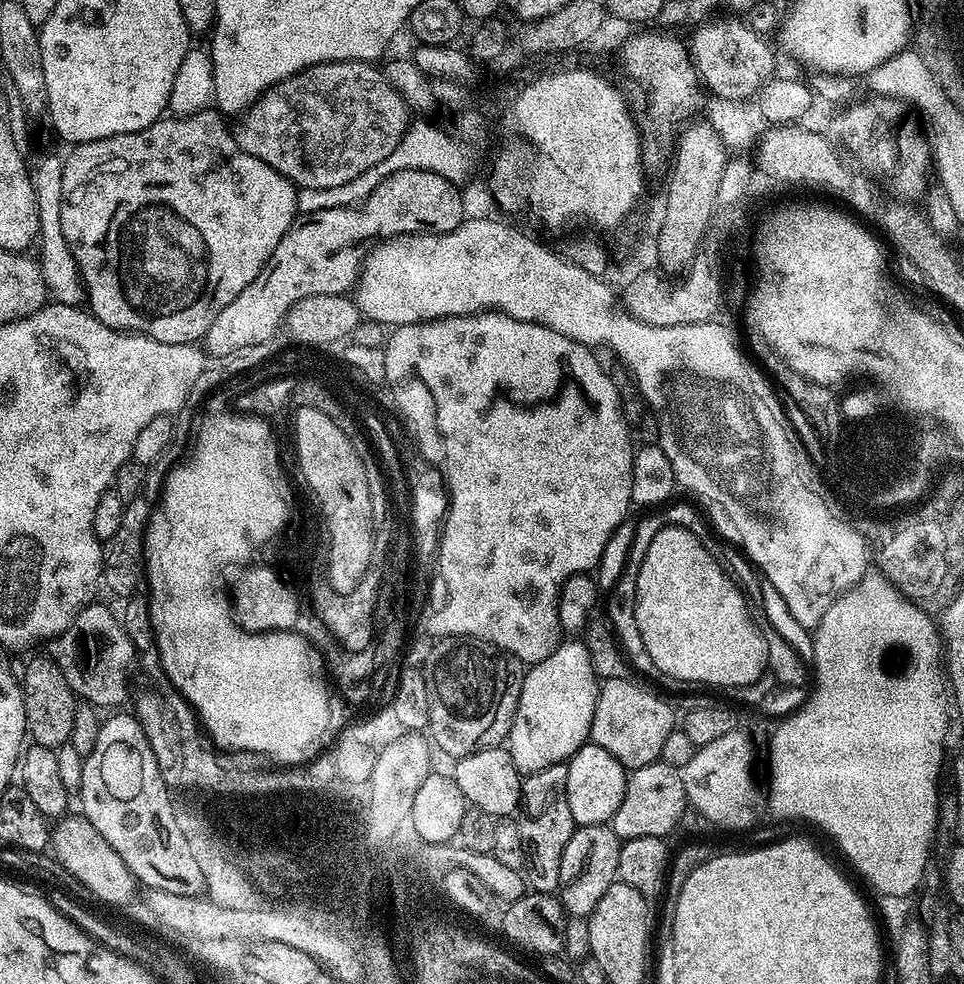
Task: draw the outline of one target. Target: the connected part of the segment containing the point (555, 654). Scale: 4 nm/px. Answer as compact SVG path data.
M568 638L542 662L525 671L512 729L506 747L521 774L546 770L546 766L563 764L579 748L589 743L594 722L594 706L600 684L590 654L579 639Z

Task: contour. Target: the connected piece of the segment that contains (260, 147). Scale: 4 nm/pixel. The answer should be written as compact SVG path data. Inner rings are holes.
M342 60L334 63L320 63L310 68L305 68L298 75L291 76L290 79L283 80L282 83L276 84L270 88L249 108L243 117L244 124L236 130L236 141L242 147L242 150L248 154L253 154L262 162L266 162L274 170L278 170L280 174L291 181L299 189L329 189L335 186L348 185L350 181L354 181L368 169L372 169L378 162L394 150L398 146L398 142L405 134L405 130L411 123L412 116L408 104L400 94L383 76L383 71L378 69L373 63L363 60Z

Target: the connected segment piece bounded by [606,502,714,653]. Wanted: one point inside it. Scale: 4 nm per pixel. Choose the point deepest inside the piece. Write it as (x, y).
(622, 619)

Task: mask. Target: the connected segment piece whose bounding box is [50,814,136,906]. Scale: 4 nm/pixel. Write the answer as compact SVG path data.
M82 814L67 815L63 820L57 821L51 829L51 851L58 861L59 867L64 867L82 887L93 892L100 899L100 904L107 906L111 900L128 900L128 892L132 892L132 883L136 877L122 862L118 850L94 830L92 823Z

